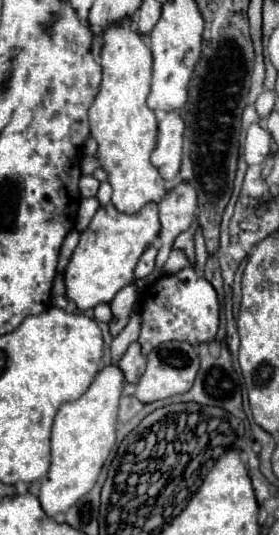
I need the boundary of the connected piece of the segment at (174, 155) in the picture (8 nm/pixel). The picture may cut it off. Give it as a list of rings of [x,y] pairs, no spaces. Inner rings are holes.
[[[169,111],[159,123],[157,147],[151,155],[151,161],[165,181],[175,179],[179,173],[183,157],[183,131],[185,123],[177,111]]]

